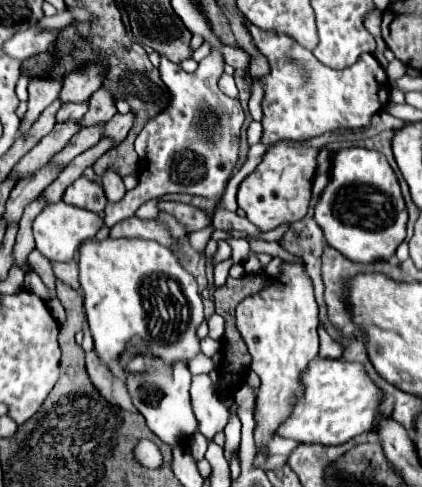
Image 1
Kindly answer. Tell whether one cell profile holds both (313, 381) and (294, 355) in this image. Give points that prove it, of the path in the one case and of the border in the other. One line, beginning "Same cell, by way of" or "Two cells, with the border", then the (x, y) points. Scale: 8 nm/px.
Two cells, with the border (277, 435), (277, 430), (290, 417), (293, 404), (303, 400), (302, 377), (307, 371), (309, 364), (316, 357), (319, 357)

